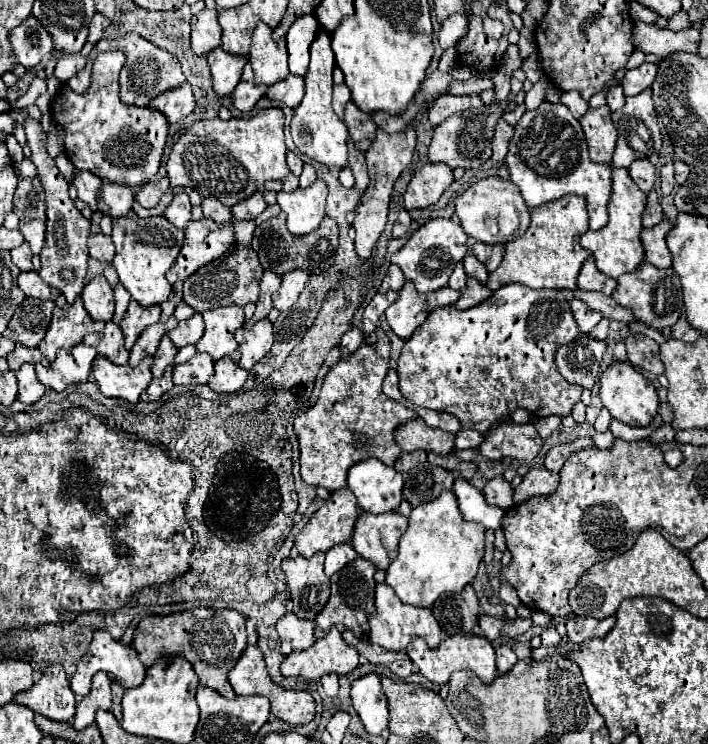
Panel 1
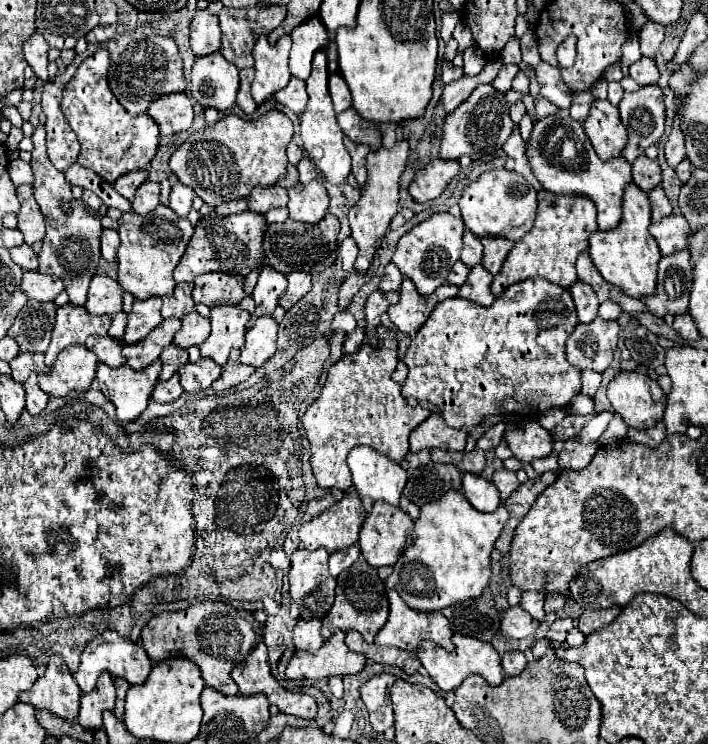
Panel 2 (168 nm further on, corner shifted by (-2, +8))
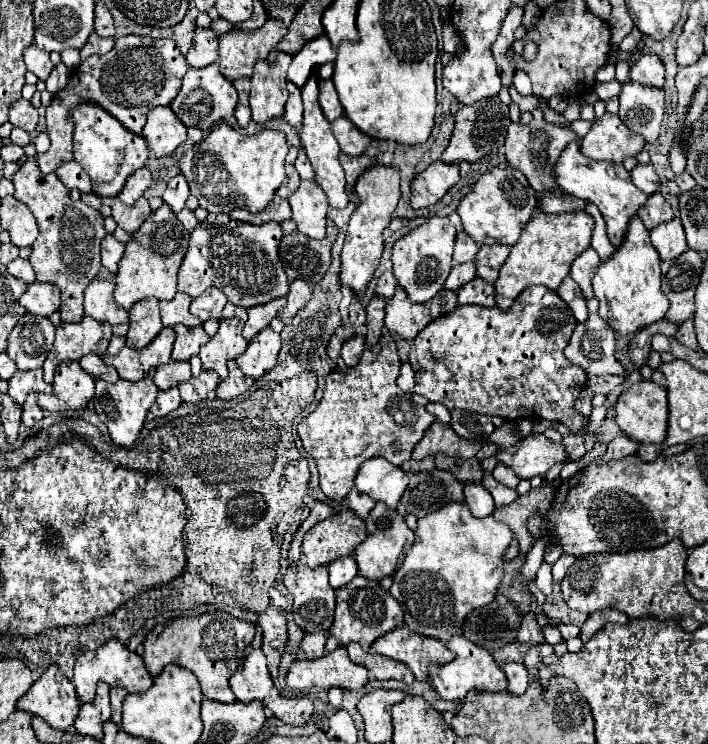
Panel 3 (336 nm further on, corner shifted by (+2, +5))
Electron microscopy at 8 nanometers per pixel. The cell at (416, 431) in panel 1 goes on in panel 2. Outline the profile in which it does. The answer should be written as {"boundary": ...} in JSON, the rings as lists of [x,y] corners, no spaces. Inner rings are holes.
{"boundary":[[[431,413],[421,425],[417,425],[411,431],[409,437],[409,447],[411,451],[421,451],[421,449],[449,449],[449,451],[463,451],[467,441],[467,431],[461,429],[451,429],[443,423],[439,413]]]}

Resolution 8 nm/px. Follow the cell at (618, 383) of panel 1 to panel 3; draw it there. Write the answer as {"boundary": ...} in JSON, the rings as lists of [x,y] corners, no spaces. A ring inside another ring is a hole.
{"boundary":[[[637,382],[629,390],[625,390],[617,404],[615,404],[615,420],[619,428],[637,442],[653,442],[661,444],[667,438],[667,420],[669,420],[669,408],[667,408],[667,390],[655,382]]]}

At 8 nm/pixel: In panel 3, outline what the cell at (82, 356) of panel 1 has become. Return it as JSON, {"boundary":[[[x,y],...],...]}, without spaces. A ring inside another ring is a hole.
{"boundary":[[[77,362],[59,364],[55,370],[53,394],[37,396],[39,406],[47,412],[65,412],[65,410],[83,410],[95,392],[95,380],[79,368]]]}

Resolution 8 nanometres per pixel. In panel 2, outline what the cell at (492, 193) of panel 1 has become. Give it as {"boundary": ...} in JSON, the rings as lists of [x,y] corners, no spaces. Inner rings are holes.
{"boundary":[[[493,169],[483,173],[477,181],[463,189],[459,207],[465,227],[477,237],[507,237],[509,241],[519,241],[533,227],[537,211],[537,191],[519,173]]]}

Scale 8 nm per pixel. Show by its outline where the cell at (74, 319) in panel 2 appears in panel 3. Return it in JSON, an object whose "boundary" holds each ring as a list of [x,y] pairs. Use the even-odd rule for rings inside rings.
{"boundary":[[[85,316],[79,324],[67,324],[63,322],[57,328],[57,338],[47,354],[47,360],[43,364],[43,380],[47,384],[53,382],[53,372],[61,362],[75,362],[87,354],[103,356],[109,340],[111,340],[111,324],[99,322],[95,318]]]}

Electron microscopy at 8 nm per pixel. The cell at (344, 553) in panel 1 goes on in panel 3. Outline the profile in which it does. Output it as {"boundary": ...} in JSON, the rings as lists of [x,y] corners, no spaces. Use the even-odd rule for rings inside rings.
{"boundary":[[[353,556],[339,558],[339,560],[331,562],[327,568],[329,568],[329,582],[335,590],[343,588],[345,584],[349,584],[357,576],[357,562]]]}

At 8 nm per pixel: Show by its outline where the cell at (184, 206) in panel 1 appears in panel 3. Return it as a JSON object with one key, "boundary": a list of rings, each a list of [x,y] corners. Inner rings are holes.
{"boundary":[[[177,174],[165,188],[163,192],[163,200],[173,208],[175,214],[179,214],[185,208],[185,202],[189,198],[189,186],[183,174]]]}

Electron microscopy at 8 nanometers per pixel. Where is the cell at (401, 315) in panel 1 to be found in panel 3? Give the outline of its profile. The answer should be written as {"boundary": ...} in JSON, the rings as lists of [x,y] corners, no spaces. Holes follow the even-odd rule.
{"boundary":[[[397,288],[395,296],[385,306],[385,326],[389,332],[399,334],[405,340],[413,340],[429,322],[453,312],[457,306],[457,292],[441,290],[429,302],[415,304],[407,298],[403,288]]]}

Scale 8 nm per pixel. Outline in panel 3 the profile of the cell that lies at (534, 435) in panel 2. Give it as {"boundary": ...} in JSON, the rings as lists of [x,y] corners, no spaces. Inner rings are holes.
{"boundary":[[[531,434],[515,446],[503,448],[497,454],[497,462],[515,470],[519,478],[531,480],[533,476],[549,472],[551,466],[569,460],[563,442],[551,442],[543,434]]]}

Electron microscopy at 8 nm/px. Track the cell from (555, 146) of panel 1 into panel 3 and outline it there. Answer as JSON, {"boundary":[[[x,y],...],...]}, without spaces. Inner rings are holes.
{"boundary":[[[569,144],[561,156],[559,156],[559,164],[555,166],[557,172],[557,184],[565,193],[573,194],[577,198],[589,200],[593,202],[599,212],[603,214],[605,222],[607,222],[607,234],[609,240],[615,248],[621,246],[625,234],[627,234],[627,226],[629,220],[637,214],[637,210],[647,202],[647,194],[641,192],[631,181],[630,174],[623,168],[623,164],[607,164],[607,162],[595,162],[587,156],[583,156],[579,152],[577,144]]]}

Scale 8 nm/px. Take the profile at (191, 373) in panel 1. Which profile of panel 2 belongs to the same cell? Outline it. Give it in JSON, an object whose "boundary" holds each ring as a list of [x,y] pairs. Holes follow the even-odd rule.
{"boundary":[[[201,357],[197,363],[181,365],[179,375],[185,391],[203,391],[209,389],[215,379],[219,379],[221,367],[211,357]]]}

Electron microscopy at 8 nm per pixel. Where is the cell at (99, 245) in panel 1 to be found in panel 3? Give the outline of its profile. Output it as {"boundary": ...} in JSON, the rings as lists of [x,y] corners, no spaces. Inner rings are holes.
{"boundary":[[[105,236],[103,244],[101,244],[101,264],[109,270],[109,272],[117,272],[119,262],[125,254],[125,244],[121,244],[119,240],[115,240],[113,236]]]}

